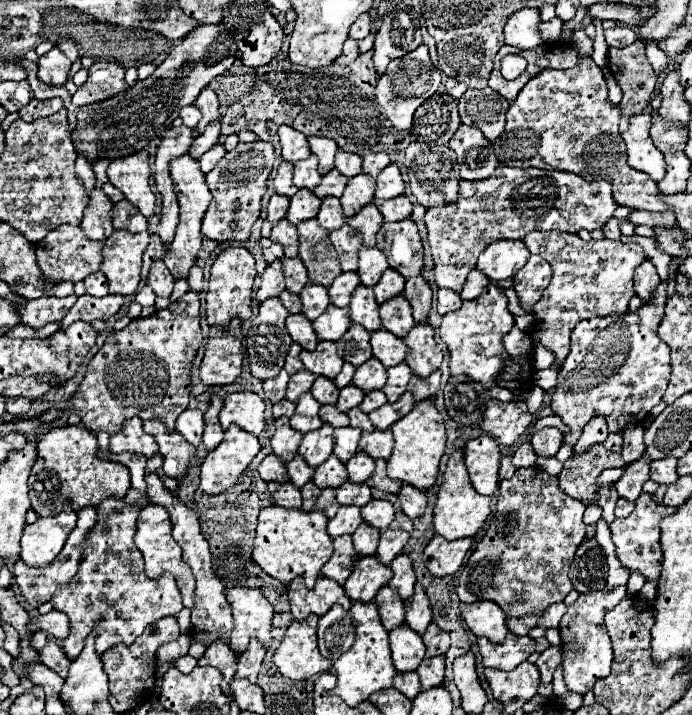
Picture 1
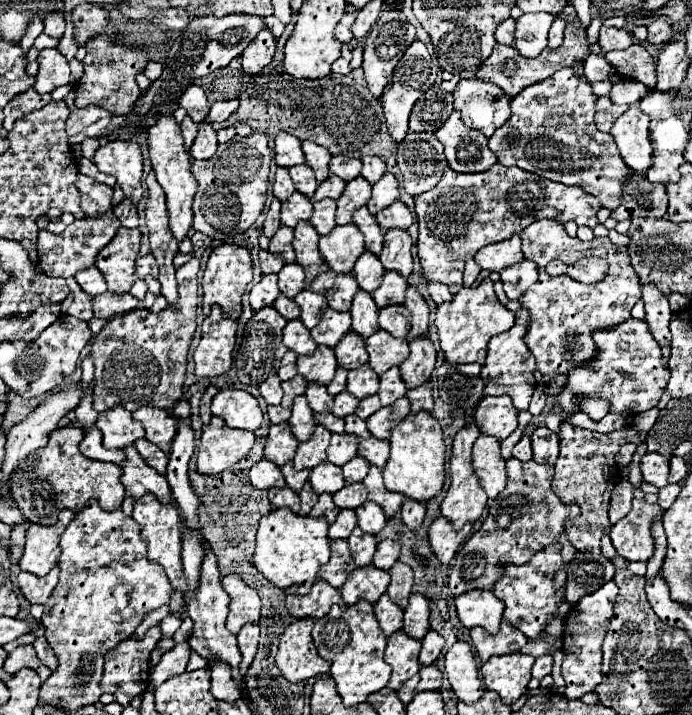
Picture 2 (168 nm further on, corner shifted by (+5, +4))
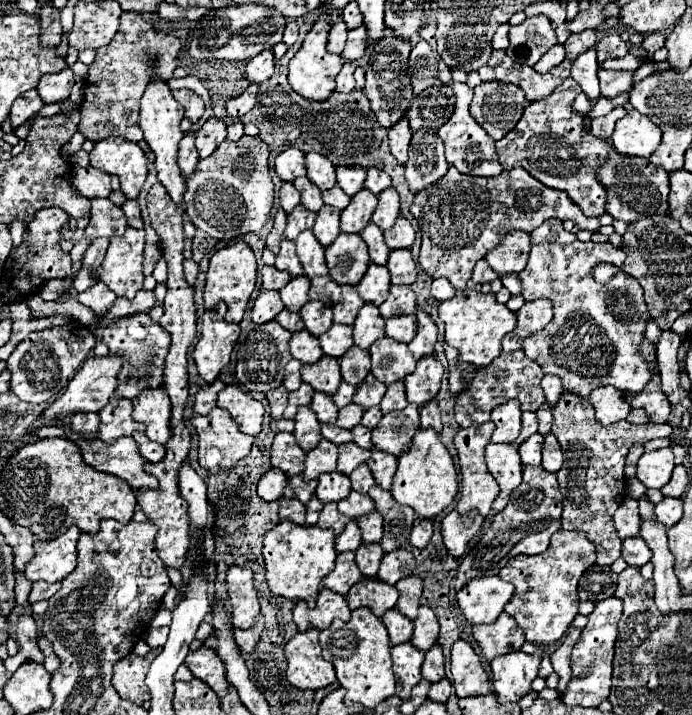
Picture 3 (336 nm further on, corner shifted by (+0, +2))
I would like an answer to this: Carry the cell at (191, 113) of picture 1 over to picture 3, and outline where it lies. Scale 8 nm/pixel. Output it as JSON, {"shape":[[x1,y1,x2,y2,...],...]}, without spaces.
{"shape":[[187,134,183,136,183,140,179,142,179,156,177,156,181,174,187,178,195,172,195,166,199,162,199,154,195,150,195,134]]}

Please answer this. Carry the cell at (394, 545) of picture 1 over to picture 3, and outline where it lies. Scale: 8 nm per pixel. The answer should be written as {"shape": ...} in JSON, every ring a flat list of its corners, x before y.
{"shape":[[397,550,393,554,385,554,381,568,377,572,377,578,385,584,395,584,401,578,407,578,415,570,415,558,407,550]]}

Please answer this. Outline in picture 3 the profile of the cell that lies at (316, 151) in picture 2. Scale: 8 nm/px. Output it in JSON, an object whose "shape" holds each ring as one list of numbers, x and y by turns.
{"shape":[[309,152,305,158,305,168,307,168,307,178,321,190,329,190,335,186,335,166,325,156]]}

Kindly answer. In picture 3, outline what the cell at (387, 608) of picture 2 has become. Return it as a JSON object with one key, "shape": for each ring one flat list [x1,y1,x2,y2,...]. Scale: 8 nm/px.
{"shape":[[393,608,393,610,385,612,385,616,381,618,381,622,385,624,385,628,389,632,391,646,397,646,397,644,403,644,403,642,409,642,411,640,413,622,409,618,405,618,399,610]]}

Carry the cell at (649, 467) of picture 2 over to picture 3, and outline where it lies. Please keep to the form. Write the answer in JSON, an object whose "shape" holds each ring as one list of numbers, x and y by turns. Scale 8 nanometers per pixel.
{"shape":[[661,448,655,452,645,452,637,462,637,480,645,488,663,488,673,472,673,452,671,448]]}

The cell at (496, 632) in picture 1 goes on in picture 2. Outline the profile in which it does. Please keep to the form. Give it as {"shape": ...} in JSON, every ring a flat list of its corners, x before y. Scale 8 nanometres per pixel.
{"shape":[[472,590,456,598,456,612,466,628,480,626,490,634,496,634,502,622,504,602,490,590]]}

